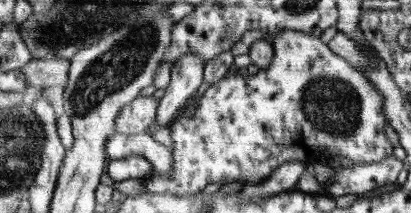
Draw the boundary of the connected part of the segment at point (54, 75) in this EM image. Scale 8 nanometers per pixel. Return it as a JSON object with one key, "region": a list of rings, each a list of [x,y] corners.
{"region":[[[55,55],[46,59],[31,60],[21,68],[27,78],[28,86],[49,88],[65,87],[69,81],[70,61],[59,59]]]}

